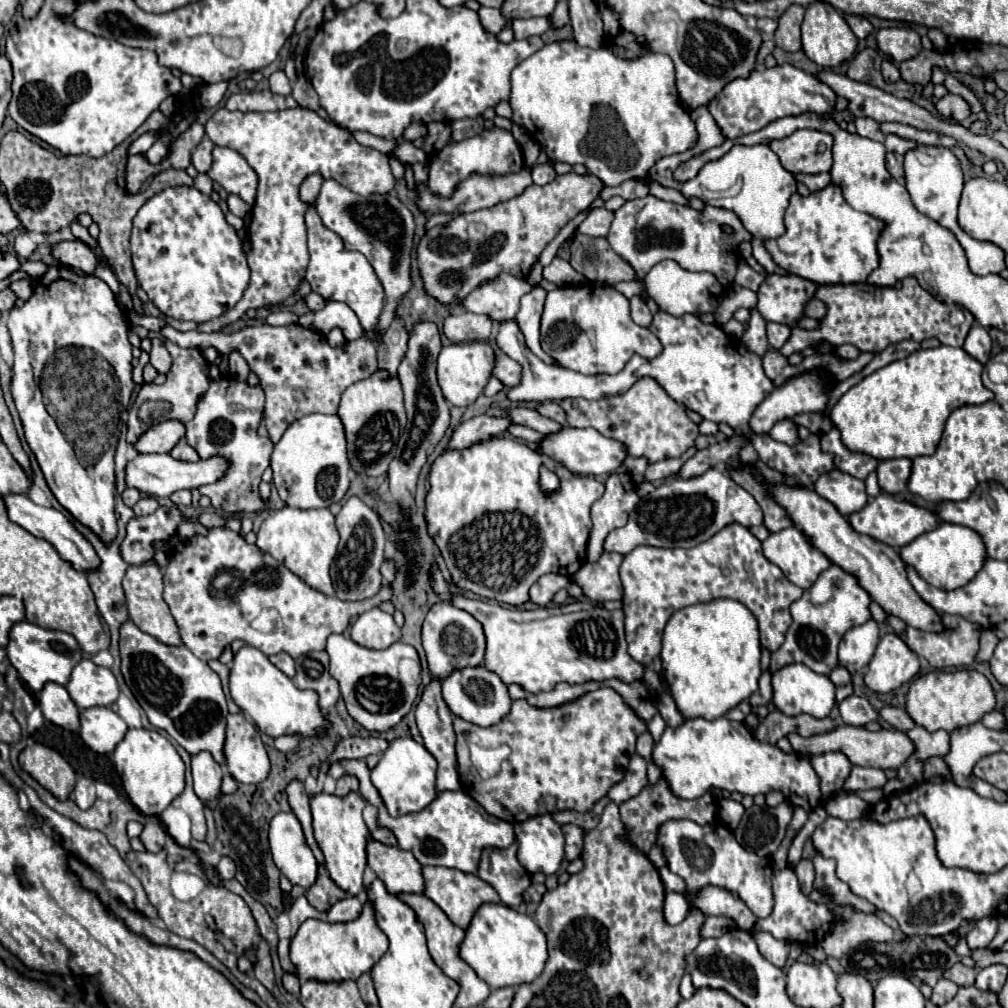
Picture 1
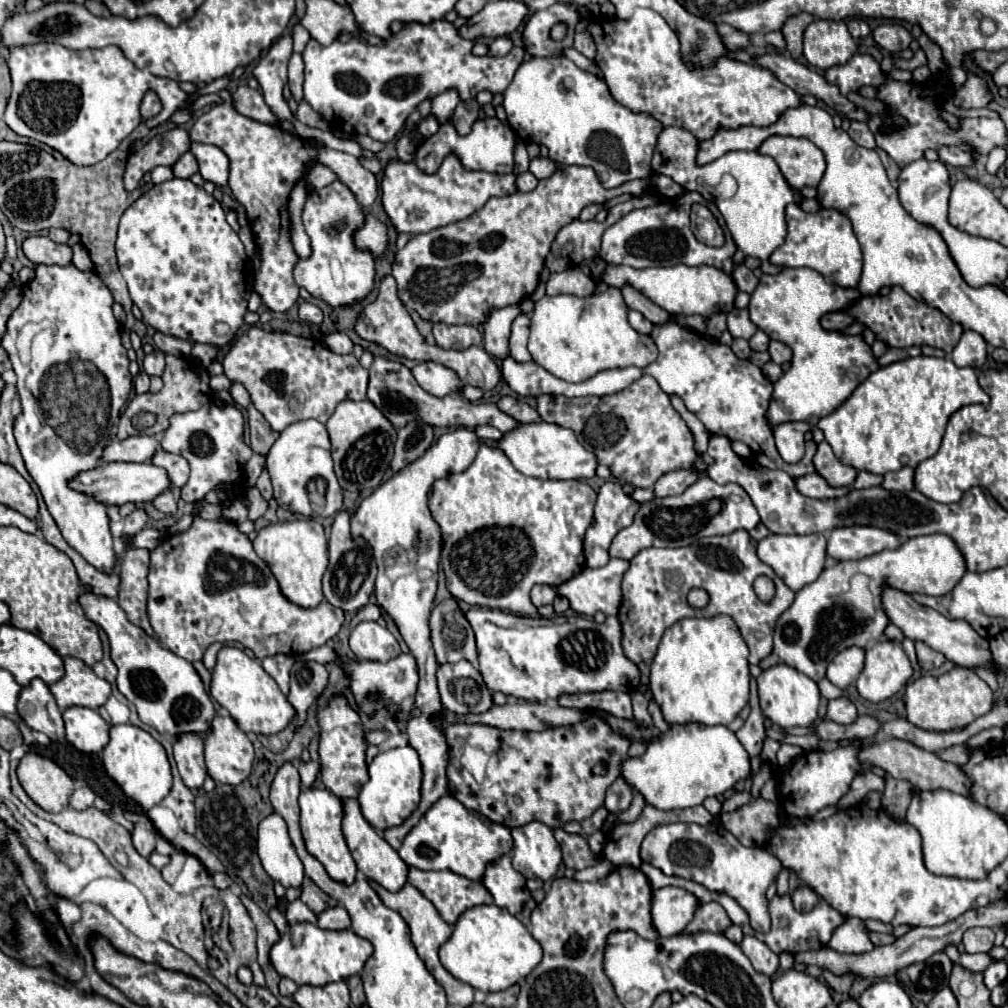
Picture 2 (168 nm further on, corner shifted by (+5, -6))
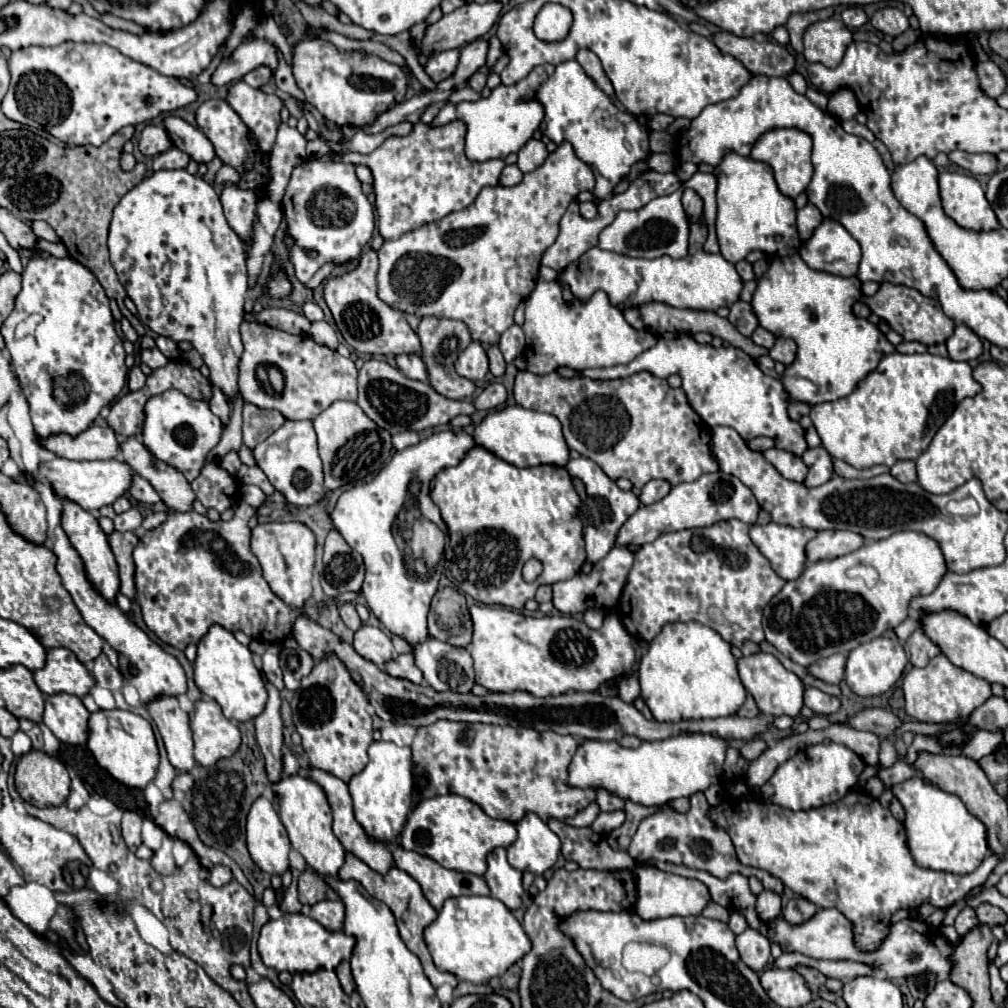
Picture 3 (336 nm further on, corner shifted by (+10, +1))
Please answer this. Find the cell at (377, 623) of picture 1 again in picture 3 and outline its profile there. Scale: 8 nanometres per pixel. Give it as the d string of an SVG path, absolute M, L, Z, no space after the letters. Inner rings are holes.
M368 624L360 626L354 632L352 646L362 658L374 662L376 666L382 666L382 662L394 660L398 656L398 652L394 652L394 644L390 636L386 636L380 628L368 626Z

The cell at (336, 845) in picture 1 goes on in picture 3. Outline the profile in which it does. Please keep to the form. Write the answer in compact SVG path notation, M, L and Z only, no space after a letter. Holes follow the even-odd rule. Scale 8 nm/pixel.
M286 776L272 786L274 794L280 798L280 820L288 830L292 848L298 850L306 864L322 876L336 876L344 864L344 848L332 832L332 810L326 800L322 786L304 776Z

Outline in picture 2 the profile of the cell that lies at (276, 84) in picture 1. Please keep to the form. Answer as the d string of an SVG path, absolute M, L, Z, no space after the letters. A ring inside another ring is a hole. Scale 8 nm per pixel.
M285 35L283 39L279 37L275 45L271 45L271 49L265 55L261 55L261 59L257 61L253 69L253 77L259 81L267 105L281 119L281 127L289 133L295 133L291 123L293 113L283 99L283 87L287 83L287 61L291 53L293 53L291 35Z

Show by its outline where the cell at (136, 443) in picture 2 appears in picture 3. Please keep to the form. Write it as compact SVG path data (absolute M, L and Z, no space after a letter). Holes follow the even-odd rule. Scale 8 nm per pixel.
M90 426L90 430L78 434L78 438L58 434L42 440L40 444L56 456L68 460L110 460L120 454L120 442L122 438L112 428Z

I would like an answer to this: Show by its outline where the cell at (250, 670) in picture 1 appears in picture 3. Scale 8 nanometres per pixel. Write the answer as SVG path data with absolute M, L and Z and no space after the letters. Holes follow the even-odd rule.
M212 626L208 634L198 642L198 656L194 662L194 682L202 690L202 694L214 698L224 716L236 722L248 722L262 714L268 692L266 684L260 676L260 670L254 664L254 658L246 646L242 646L232 632L222 626Z

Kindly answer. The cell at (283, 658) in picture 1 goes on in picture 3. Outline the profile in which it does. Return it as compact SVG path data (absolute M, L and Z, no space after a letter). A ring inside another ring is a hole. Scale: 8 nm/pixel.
M268 646L262 654L262 672L266 674L268 682L272 682L278 690L284 690L282 670L280 670L280 646Z

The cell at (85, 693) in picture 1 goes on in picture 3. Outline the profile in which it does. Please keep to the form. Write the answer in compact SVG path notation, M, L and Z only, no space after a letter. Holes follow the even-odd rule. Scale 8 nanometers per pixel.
M50 648L46 666L34 672L34 680L46 696L66 692L84 698L96 686L94 676L68 648Z

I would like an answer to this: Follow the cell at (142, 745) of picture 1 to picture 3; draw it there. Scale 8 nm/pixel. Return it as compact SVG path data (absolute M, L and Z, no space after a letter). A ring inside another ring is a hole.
M98 710L90 716L90 736L88 750L94 754L96 762L108 770L118 782L130 788L144 790L158 772L158 746L148 720L126 710Z

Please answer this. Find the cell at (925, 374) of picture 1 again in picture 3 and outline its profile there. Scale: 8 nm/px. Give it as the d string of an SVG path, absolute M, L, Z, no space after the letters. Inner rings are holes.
M894 352L882 358L878 368L846 398L812 406L810 418L822 446L834 458L854 468L870 468L876 464L892 466L898 460L916 460L954 412L956 404L980 390L982 386L972 378L968 362L956 362L928 352Z

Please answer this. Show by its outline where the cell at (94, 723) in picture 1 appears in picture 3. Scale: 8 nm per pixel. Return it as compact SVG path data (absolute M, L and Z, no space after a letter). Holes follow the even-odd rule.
M70 694L46 696L44 724L66 744L84 744L88 740L90 712L80 698Z

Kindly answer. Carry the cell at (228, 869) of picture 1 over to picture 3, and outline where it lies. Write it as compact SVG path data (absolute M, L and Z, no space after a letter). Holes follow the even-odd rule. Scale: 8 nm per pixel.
M214 866L210 870L210 876L208 876L208 882L212 886L224 886L232 880L232 872L226 868L226 866Z

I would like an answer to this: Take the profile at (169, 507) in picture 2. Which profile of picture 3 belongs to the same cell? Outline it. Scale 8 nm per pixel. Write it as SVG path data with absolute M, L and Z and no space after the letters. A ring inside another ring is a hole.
M134 476L130 494L132 494L132 498L136 498L138 502L144 502L144 504L156 504L156 502L160 502L158 492L142 476Z

